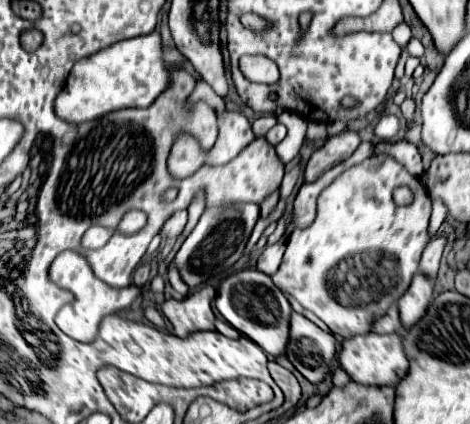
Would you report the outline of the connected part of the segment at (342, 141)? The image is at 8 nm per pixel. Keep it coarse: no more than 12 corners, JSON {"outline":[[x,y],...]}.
{"outline":[[349,129],[329,137],[305,165],[315,179],[351,157],[361,143]]}

